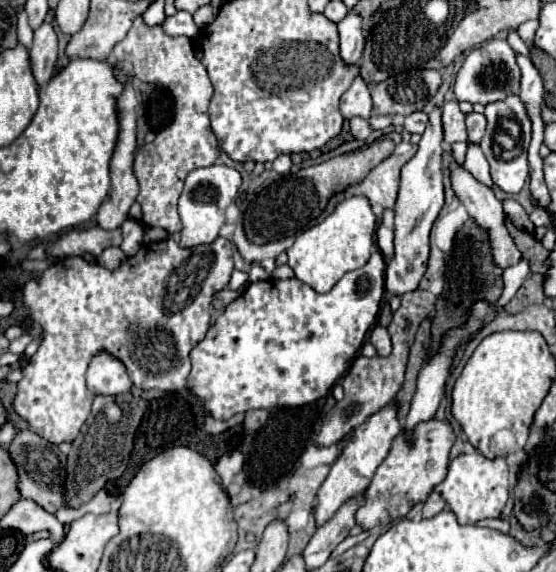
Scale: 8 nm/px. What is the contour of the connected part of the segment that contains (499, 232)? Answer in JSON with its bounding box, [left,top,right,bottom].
[443,148,523,270]

